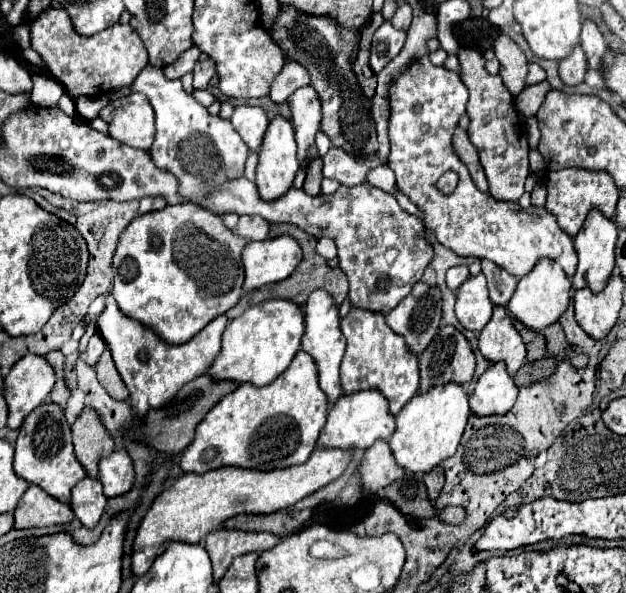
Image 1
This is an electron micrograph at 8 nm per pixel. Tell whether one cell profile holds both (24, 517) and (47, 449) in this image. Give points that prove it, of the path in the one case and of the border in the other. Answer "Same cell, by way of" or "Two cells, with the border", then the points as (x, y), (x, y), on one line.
Two cells, with the border (30, 484), (36, 484), (39, 488), (45, 490), (49, 496), (53, 496), (53, 498), (57, 498), (57, 500), (65, 504), (69, 503)

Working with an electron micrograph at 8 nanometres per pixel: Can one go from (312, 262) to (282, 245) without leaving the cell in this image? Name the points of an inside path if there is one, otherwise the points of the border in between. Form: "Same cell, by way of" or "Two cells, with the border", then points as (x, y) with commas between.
Two cells, with the border (244, 293), (285, 280), (301, 263), (302, 248), (295, 238), (287, 235), (277, 236), (276, 238), (269, 237)

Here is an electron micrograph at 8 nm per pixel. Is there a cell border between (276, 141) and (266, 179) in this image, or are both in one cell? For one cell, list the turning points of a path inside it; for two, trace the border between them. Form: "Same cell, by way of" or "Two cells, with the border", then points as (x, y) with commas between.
Same cell, by way of (269, 160)

